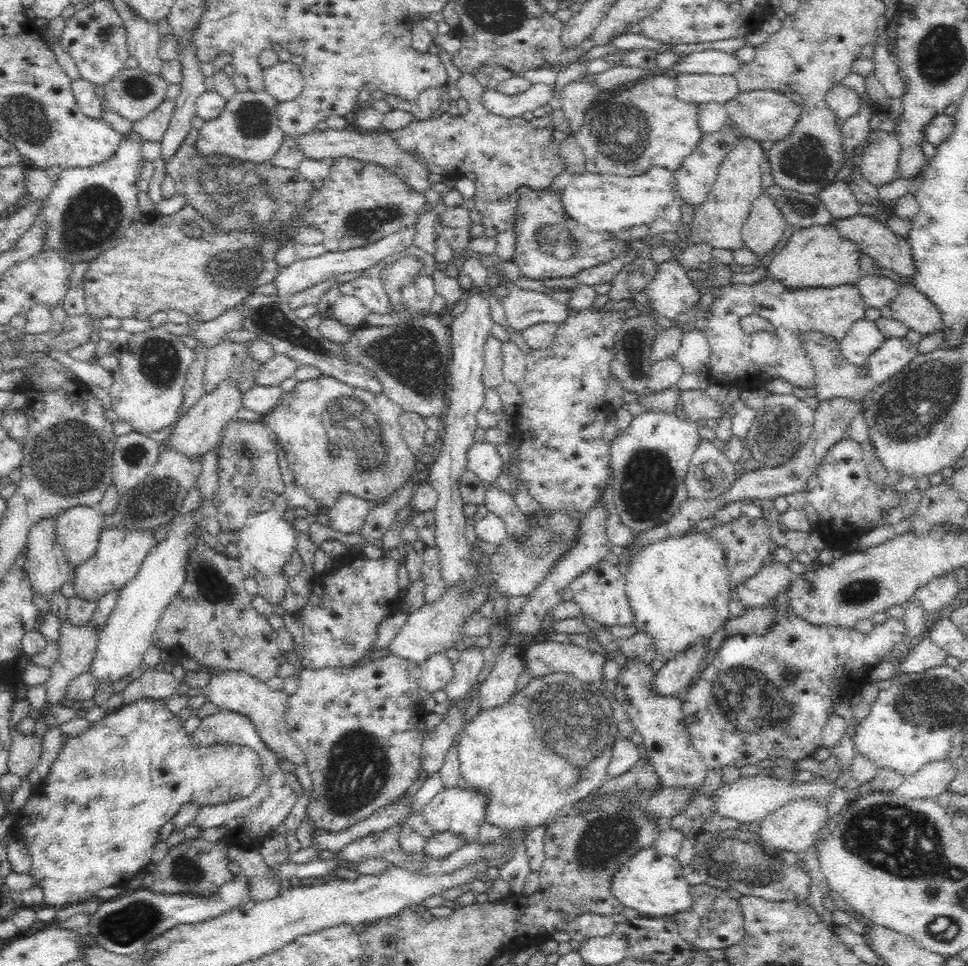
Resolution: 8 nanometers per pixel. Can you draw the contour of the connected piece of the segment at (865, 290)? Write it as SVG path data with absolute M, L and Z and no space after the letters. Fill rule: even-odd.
M867 275L856 283L866 308L880 308L890 304L898 294L898 283L884 275Z

